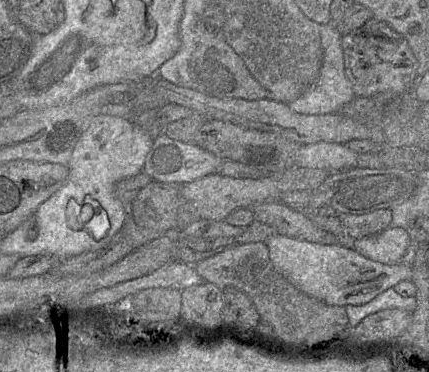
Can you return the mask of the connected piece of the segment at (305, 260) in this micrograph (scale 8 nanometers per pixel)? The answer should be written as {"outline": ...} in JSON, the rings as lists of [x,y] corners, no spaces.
{"outline":[[[281,234],[269,236],[263,242],[268,247],[270,261],[283,277],[303,293],[327,305],[342,307],[364,305],[399,282],[411,281],[412,266],[408,261],[402,261],[396,265],[376,262],[361,255],[353,248],[355,240],[344,236],[335,237],[337,237],[337,244],[313,243]]]}

